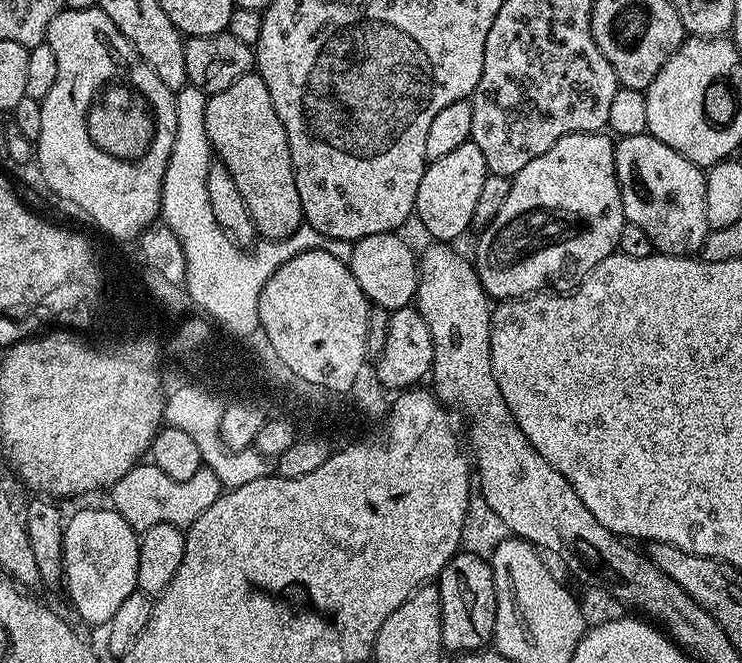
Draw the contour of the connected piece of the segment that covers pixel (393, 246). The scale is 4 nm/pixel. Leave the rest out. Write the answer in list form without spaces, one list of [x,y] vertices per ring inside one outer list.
[[[396,232],[370,234],[366,238],[355,241],[352,253],[346,262],[354,274],[358,286],[362,286],[364,297],[377,308],[395,310],[407,308],[416,299],[416,287],[420,270],[418,256],[406,241]]]

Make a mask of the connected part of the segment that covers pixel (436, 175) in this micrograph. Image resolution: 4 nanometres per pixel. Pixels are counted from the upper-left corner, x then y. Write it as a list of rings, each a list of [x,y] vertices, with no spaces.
[[[466,143],[458,146],[458,150],[453,150],[450,154],[445,154],[443,158],[431,161],[425,167],[422,174],[422,182],[418,186],[418,198],[416,199],[415,219],[420,219],[420,224],[432,235],[431,239],[436,242],[456,242],[456,239],[463,234],[467,228],[473,227],[474,206],[478,202],[478,197],[482,190],[482,182],[486,182],[489,176],[486,158],[482,158],[482,150],[474,143]]]

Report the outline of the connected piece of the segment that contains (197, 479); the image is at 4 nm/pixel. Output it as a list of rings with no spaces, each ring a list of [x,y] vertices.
[[[141,462],[122,474],[122,478],[118,478],[118,482],[112,485],[110,504],[119,516],[126,518],[137,534],[159,524],[173,524],[175,528],[184,530],[206,510],[210,510],[221,494],[222,485],[218,475],[207,467],[200,468],[198,474],[194,474],[194,478],[186,478],[186,482],[174,482],[174,478],[166,478],[166,474],[162,474],[162,470],[158,470],[155,464]]]

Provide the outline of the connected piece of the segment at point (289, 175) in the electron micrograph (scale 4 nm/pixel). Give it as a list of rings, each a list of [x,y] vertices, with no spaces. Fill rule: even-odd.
[[[250,71],[238,78],[238,82],[226,86],[226,90],[209,95],[206,102],[206,134],[212,143],[213,153],[224,163],[226,170],[234,174],[234,186],[238,186],[238,194],[242,194],[246,201],[246,210],[250,210],[257,233],[265,240],[281,240],[294,234],[294,230],[298,230],[304,223],[302,202],[294,182],[286,130],[274,110],[274,102],[270,102],[270,90],[266,90],[266,82],[262,82],[260,75]]]

